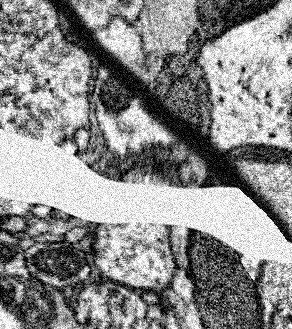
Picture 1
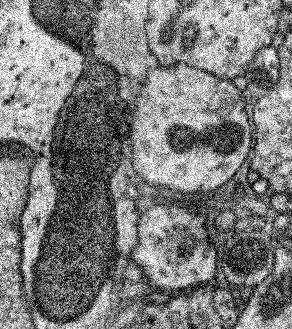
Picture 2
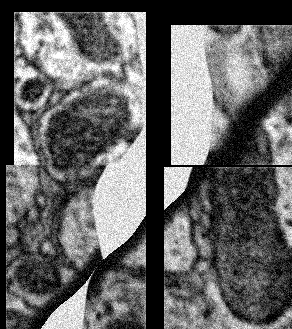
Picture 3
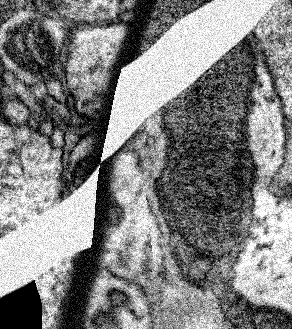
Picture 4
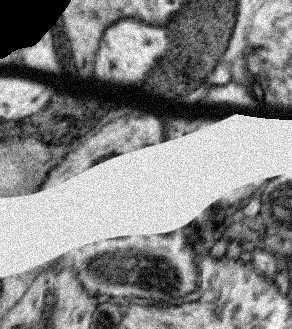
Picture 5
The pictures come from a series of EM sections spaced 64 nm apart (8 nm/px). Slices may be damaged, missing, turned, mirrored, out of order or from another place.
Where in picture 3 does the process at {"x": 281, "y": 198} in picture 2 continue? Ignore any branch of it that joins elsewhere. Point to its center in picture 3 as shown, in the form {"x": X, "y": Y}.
{"x": 10, "y": 238}

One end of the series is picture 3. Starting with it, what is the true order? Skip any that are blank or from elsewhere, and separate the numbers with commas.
3, 5, 4, 1, 2

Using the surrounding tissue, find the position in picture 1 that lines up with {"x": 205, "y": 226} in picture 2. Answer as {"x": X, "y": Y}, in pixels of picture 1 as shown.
{"x": 106, "y": 237}

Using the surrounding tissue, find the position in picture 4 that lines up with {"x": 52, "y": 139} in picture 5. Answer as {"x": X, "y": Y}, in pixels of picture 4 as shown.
{"x": 198, "y": 274}

